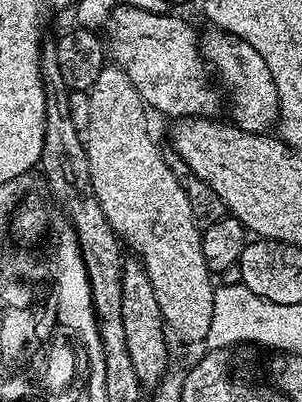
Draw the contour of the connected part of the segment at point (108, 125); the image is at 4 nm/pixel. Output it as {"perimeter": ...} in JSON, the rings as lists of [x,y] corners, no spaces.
{"perimeter":[[[117,65],[103,67],[100,77],[96,77],[88,94],[92,113],[84,128],[84,142],[96,201],[100,201],[100,209],[104,209],[104,217],[108,217],[108,225],[112,225],[119,240],[129,250],[131,247],[135,256],[141,258],[148,273],[148,281],[152,281],[152,289],[156,289],[156,301],[160,301],[162,322],[173,334],[175,331],[180,338],[187,339],[190,343],[197,339],[198,342],[205,340],[208,325],[212,325],[215,284],[210,283],[212,272],[204,261],[202,233],[198,222],[192,217],[192,205],[188,205],[182,179],[174,176],[173,169],[162,160],[162,151],[150,136],[150,123],[146,120],[148,108],[136,85],[128,81],[128,73],[124,73]]]}

